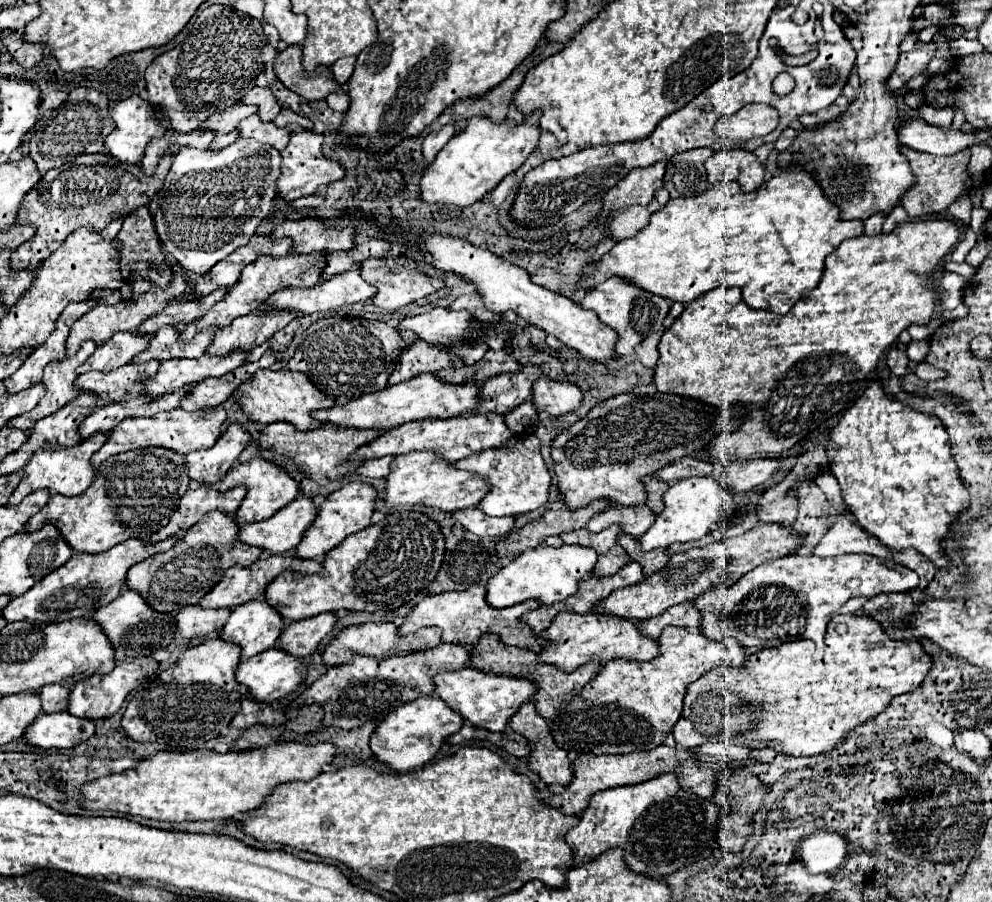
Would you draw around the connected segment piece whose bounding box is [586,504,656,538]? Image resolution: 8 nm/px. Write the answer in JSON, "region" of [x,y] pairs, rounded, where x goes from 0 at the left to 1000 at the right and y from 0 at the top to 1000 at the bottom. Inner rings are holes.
{"region":[[[643,559],[643,561],[619,561],[615,565],[611,565],[609,570],[599,572],[591,585],[595,590],[607,590],[609,585],[617,583],[617,581],[627,581],[627,588],[635,594],[647,594],[647,590],[651,590],[655,585],[655,581],[659,581],[661,570],[651,561],[651,559]]]}

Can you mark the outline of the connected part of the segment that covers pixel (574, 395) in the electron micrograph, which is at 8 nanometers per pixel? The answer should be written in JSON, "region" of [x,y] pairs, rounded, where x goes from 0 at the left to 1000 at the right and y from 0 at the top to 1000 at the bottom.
{"region":[[[544,419],[538,424],[536,446],[542,455],[550,455],[556,461],[569,461],[579,457],[587,448],[587,432],[575,424],[560,424]]]}

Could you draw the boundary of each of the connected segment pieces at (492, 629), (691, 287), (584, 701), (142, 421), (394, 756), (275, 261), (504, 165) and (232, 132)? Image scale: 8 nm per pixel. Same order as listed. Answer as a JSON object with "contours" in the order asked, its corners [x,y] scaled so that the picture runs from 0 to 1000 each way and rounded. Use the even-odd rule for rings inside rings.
{"contours":[[[[482,647],[468,656],[446,656],[446,659],[431,661],[423,670],[419,670],[417,676],[409,683],[407,692],[403,694],[403,703],[407,705],[407,703],[421,701],[427,694],[442,694],[442,696],[446,696],[446,712],[476,716],[476,714],[482,714],[482,710],[488,701],[492,701],[492,703],[504,703],[504,710],[508,714],[526,716],[526,718],[542,723],[550,714],[550,710],[546,710],[542,703],[538,703],[524,687],[530,678],[540,676],[540,674],[544,674],[542,665],[532,665],[532,667],[526,667],[520,672],[512,672],[512,674],[498,674],[490,667],[490,650]]],[[[808,182],[788,186],[760,213],[750,213],[746,204],[726,202],[700,220],[675,222],[667,233],[657,237],[657,244],[641,262],[625,266],[613,282],[603,288],[603,297],[597,306],[587,308],[589,319],[599,319],[615,306],[627,306],[653,324],[671,328],[675,333],[694,337],[710,324],[726,317],[744,317],[748,330],[756,341],[778,344],[792,348],[804,330],[817,326],[829,308],[831,286],[839,282],[849,266],[869,262],[869,244],[849,244],[847,231],[843,231],[831,215],[821,191],[815,191]]],[[[671,694],[663,712],[665,712],[665,725],[655,734],[625,729],[625,732],[615,732],[615,736],[609,736],[603,749],[595,758],[591,758],[591,763],[585,767],[585,774],[579,774],[571,783],[571,787],[567,787],[567,792],[563,792],[558,798],[552,800],[563,827],[571,829],[573,834],[579,831],[579,834],[599,834],[599,836],[631,836],[641,831],[657,831],[669,823],[669,818],[677,812],[677,805],[683,800],[688,792],[688,776],[696,756],[704,754],[718,741],[724,738],[750,741],[752,734],[750,716],[742,707],[716,710],[706,698],[696,701],[694,696]]],[[[224,448],[218,452],[204,452],[198,457],[177,452],[171,457],[161,457],[153,463],[127,463],[109,481],[109,490],[99,501],[95,501],[93,514],[101,517],[107,508],[111,508],[115,503],[121,503],[127,499],[137,499],[137,497],[149,497],[149,494],[165,494],[165,497],[173,497],[183,503],[212,497],[224,481],[226,468],[228,468],[228,455]]],[[[425,769],[421,776],[407,780],[405,785],[399,785],[389,794],[389,798],[379,807],[377,816],[373,818],[373,829],[377,838],[395,849],[401,856],[411,856],[425,851],[429,845],[433,845],[448,820],[462,812],[468,805],[468,796],[458,789],[448,776],[444,776],[438,769]]],[[[317,279],[317,282],[290,282],[284,286],[278,284],[260,284],[260,288],[256,288],[256,293],[250,293],[244,299],[244,306],[240,310],[240,315],[236,319],[230,322],[230,326],[218,335],[204,353],[196,355],[188,370],[188,375],[192,375],[192,370],[196,366],[202,364],[210,364],[210,361],[220,361],[226,364],[228,359],[232,359],[236,353],[252,348],[254,344],[258,344],[264,335],[268,335],[268,330],[272,326],[276,326],[280,319],[288,319],[288,317],[304,317],[304,319],[313,319],[317,315],[321,315],[325,310],[325,299],[329,297],[329,279]]],[[[538,122],[534,129],[528,129],[524,137],[498,135],[492,129],[478,129],[472,133],[472,140],[454,153],[454,157],[442,169],[440,177],[427,191],[423,200],[423,213],[427,224],[446,224],[460,228],[474,228],[484,222],[488,215],[498,211],[502,202],[514,191],[522,188],[534,169],[540,164],[544,153],[544,122]]],[[[238,115],[238,118],[232,118],[224,124],[218,124],[214,126],[212,131],[208,131],[204,135],[204,142],[208,144],[218,144],[218,153],[216,157],[212,160],[212,164],[228,164],[230,160],[238,157],[242,151],[240,151],[240,137],[252,129],[260,124],[260,120],[256,118],[250,118],[250,115]]]]}

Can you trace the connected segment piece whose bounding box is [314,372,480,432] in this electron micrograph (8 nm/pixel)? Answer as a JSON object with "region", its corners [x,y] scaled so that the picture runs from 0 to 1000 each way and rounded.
{"region":[[[429,412],[405,426],[397,426],[387,432],[369,437],[361,443],[355,443],[353,448],[319,455],[317,463],[323,468],[335,468],[345,475],[381,475],[381,477],[391,479],[393,475],[401,475],[407,468],[427,466],[429,461],[454,463],[454,461],[470,459],[482,450],[482,437],[484,437],[484,428],[478,421],[472,421],[468,426],[452,426],[440,415]]]}

